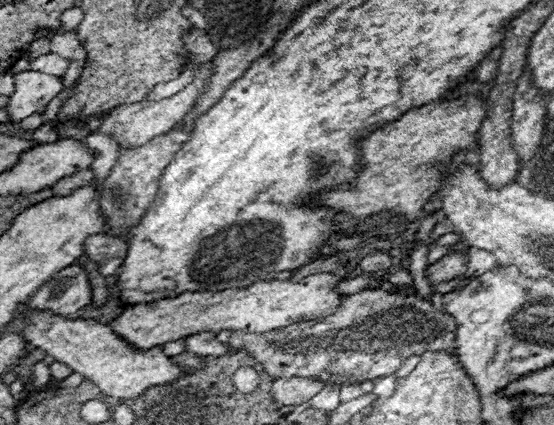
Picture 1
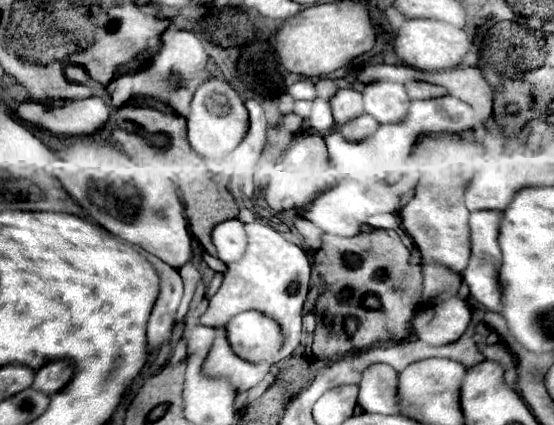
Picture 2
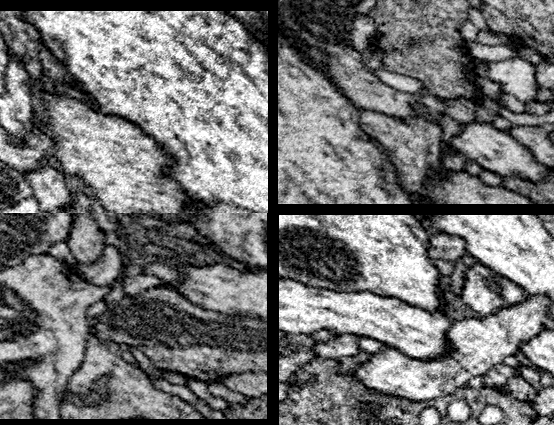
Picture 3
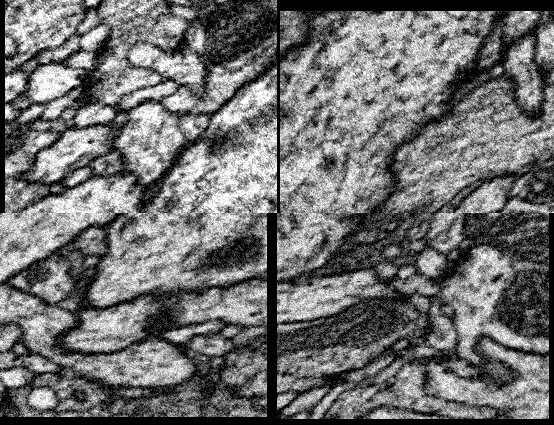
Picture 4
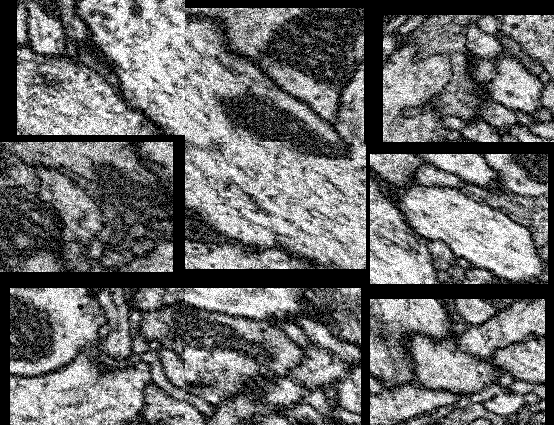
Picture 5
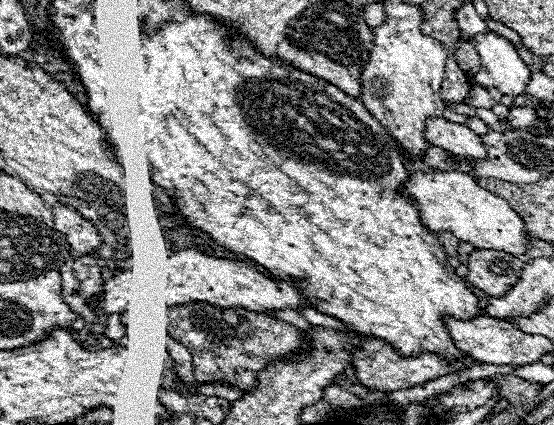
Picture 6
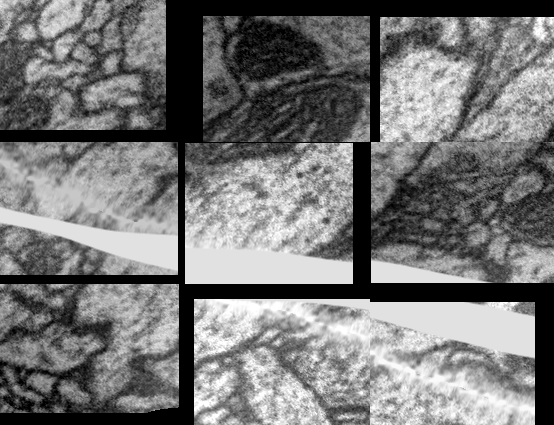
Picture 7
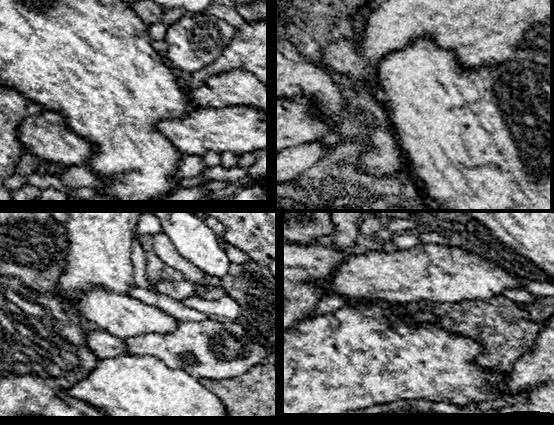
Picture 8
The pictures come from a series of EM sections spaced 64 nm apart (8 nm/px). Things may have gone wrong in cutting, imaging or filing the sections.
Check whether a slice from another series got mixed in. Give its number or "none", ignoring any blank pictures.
2

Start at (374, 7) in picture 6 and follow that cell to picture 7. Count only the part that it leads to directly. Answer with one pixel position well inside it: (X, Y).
(229, 21)

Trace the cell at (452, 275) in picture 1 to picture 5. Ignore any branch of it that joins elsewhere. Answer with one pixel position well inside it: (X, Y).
(82, 220)

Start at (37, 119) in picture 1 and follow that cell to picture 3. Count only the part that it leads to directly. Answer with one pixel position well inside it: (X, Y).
(509, 101)

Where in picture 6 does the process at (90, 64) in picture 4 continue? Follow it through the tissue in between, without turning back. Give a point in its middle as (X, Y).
(468, 57)

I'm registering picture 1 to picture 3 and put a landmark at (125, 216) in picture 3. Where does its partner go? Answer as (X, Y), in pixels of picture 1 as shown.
(417, 222)

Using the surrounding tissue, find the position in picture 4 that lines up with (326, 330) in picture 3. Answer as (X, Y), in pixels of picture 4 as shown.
(214, 327)

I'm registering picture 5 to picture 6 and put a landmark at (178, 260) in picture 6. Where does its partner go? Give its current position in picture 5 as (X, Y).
(155, 249)

